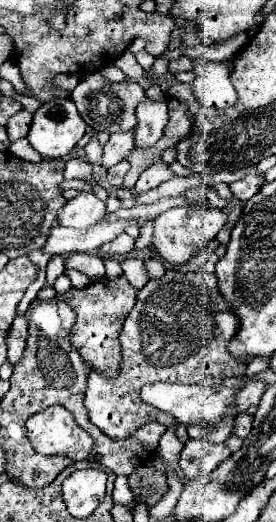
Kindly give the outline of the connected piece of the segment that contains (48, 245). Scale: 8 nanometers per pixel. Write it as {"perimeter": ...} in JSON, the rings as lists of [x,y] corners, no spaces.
{"perimeter":[[[117,220],[111,224],[97,224],[85,230],[77,230],[77,228],[61,228],[61,226],[53,226],[51,234],[47,236],[45,244],[43,244],[43,252],[47,252],[51,258],[57,254],[75,254],[75,252],[93,252],[97,250],[101,244],[113,240],[117,234],[123,232],[125,226],[135,224],[135,226],[143,226],[145,220]]]}

